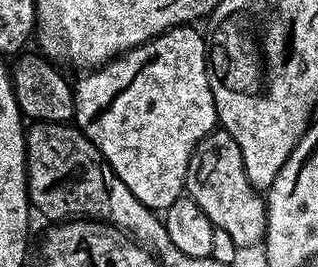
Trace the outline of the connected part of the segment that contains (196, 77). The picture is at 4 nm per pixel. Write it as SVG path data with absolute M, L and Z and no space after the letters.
M182 25L173 27L169 31L164 31L162 35L156 35L155 38L149 39L143 45L139 45L135 49L125 51L117 56L116 59L96 69L89 69L84 72L85 75L81 80L76 80L73 89L73 100L75 101L75 126L78 131L82 131L89 140L95 145L95 149L99 149L101 156L109 162L111 169L119 177L119 181L123 181L123 185L127 185L127 189L131 189L131 193L140 203L147 205L151 210L163 213L176 199L182 198L185 189L185 178L187 177L187 165L191 161L191 153L195 149L195 145L199 145L199 141L203 141L203 137L207 137L218 126L217 110L215 109L215 101L211 93L211 85L209 84L209 61L207 58L207 43L201 35L196 31L196 26Z

